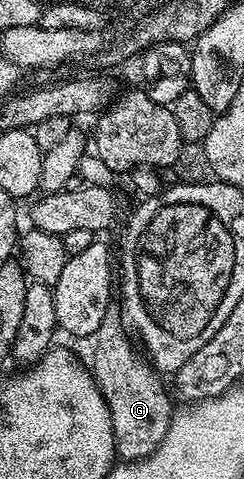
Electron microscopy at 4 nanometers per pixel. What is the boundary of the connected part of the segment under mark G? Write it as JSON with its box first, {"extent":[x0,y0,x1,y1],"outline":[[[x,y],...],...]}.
{"extent":[90,343,173,462],"outline":[[[134,343],[121,348],[121,352],[115,352],[114,358],[105,354],[92,355],[90,359],[90,371],[105,401],[106,415],[111,418],[118,459],[123,462],[145,459],[169,430],[173,403],[163,389],[164,377],[140,355]]]}

